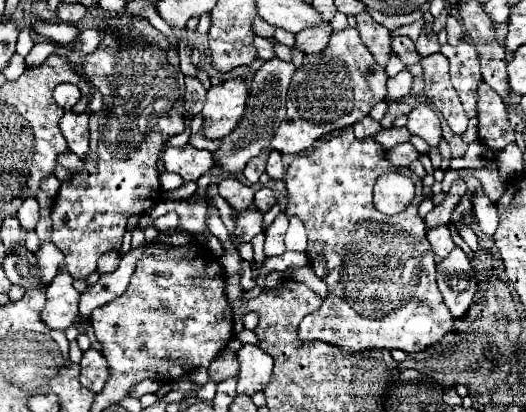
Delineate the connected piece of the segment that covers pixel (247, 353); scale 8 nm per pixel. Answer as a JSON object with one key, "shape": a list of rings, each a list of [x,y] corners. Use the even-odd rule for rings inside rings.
{"shape":[[[244,345],[238,351],[238,361],[240,361],[238,389],[236,389],[238,393],[254,395],[256,391],[262,391],[272,379],[274,359],[260,347]]]}

